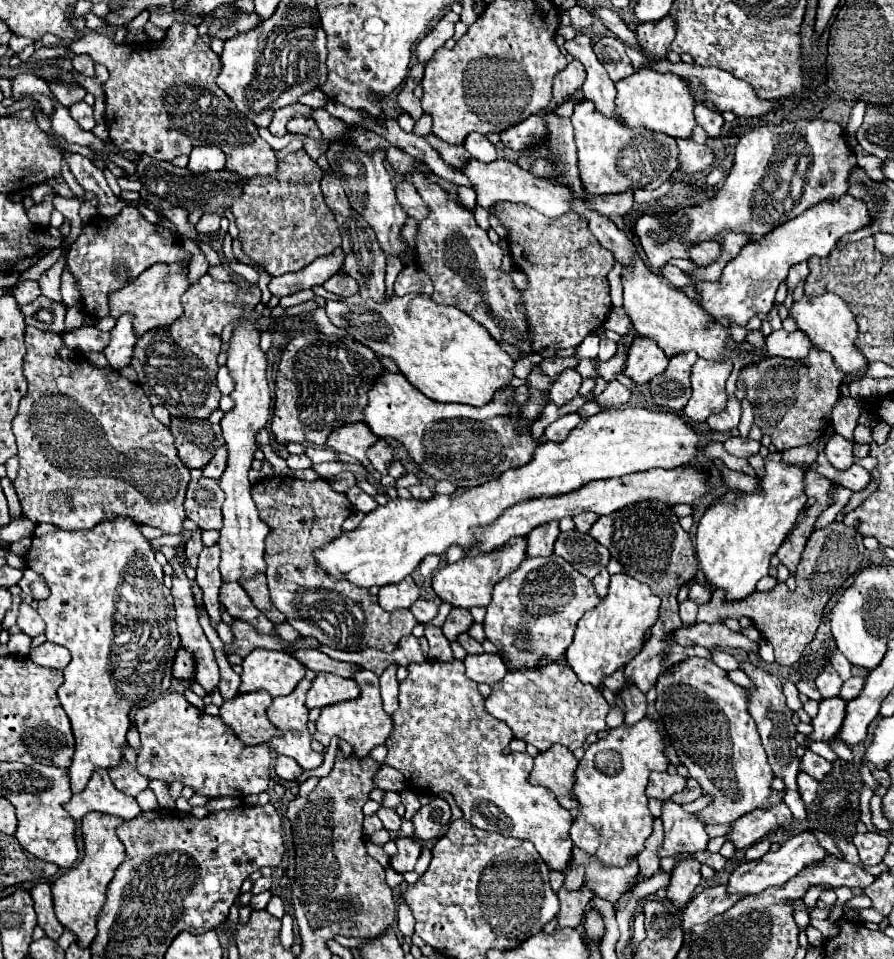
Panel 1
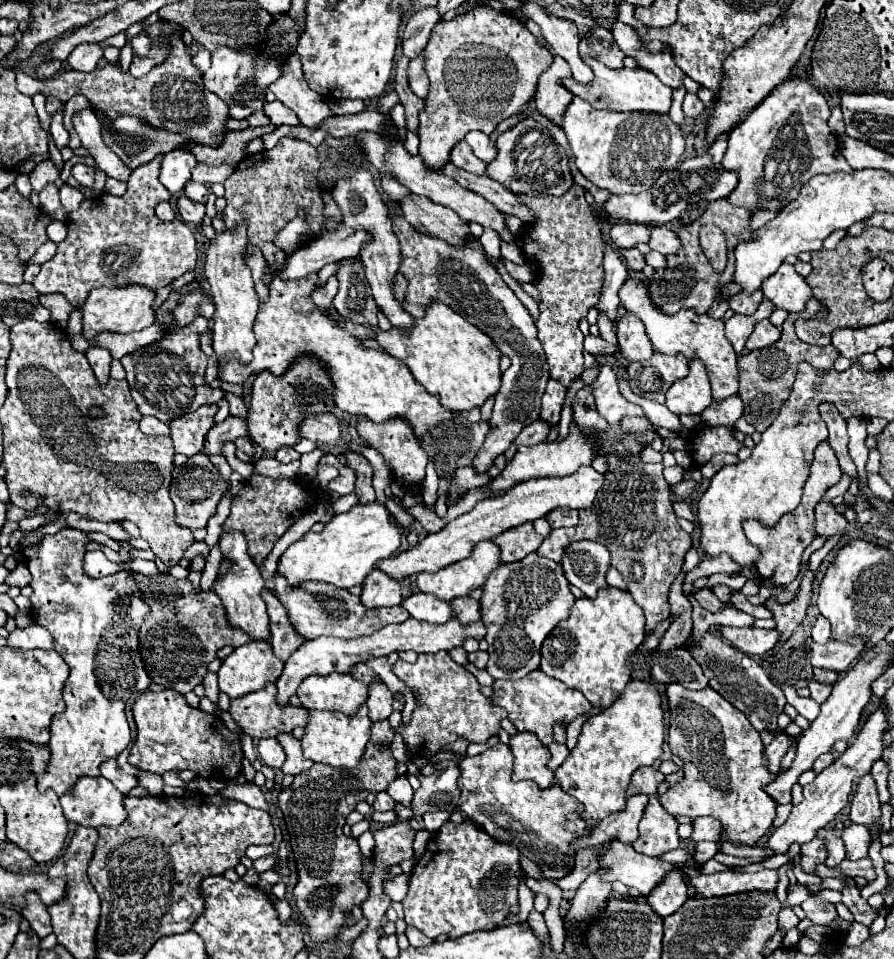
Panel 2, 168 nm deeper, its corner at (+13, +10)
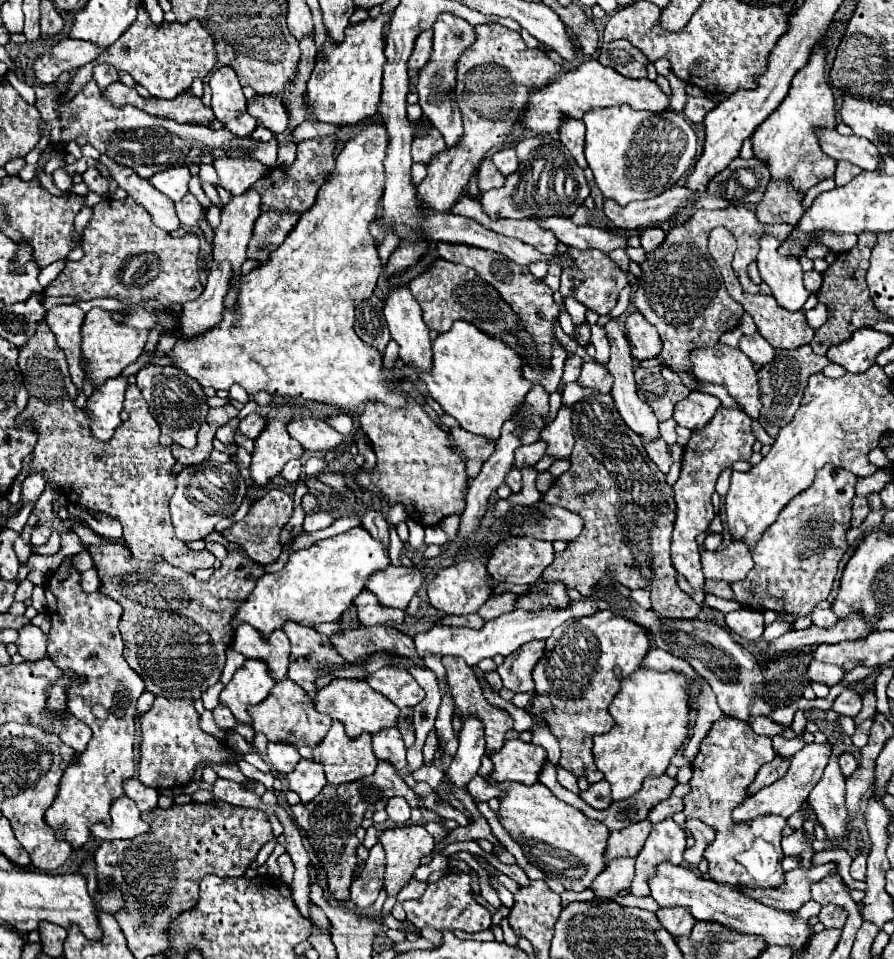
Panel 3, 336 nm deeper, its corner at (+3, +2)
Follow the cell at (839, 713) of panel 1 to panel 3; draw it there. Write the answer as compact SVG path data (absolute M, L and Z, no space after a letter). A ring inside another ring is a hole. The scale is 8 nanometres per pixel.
M777 755L773 761L769 761L767 765L763 765L763 767L759 769L759 773L757 773L755 781L749 785L747 793L749 793L749 795L755 795L759 789L763 789L763 787L775 783L777 779L781 779L781 775L785 775L787 769L789 769L789 759Z

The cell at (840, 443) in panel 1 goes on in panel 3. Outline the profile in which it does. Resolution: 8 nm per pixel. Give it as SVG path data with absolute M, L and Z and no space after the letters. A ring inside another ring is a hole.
M831 463L817 471L813 485L799 493L761 535L751 553L755 567L743 581L731 583L735 601L757 611L773 609L777 613L801 617L811 613L815 603L827 599L835 581L837 565L847 551L845 533L851 519L855 481L857 477L851 471Z

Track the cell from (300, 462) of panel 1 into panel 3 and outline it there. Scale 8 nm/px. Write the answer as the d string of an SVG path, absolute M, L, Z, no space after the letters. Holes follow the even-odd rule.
M289 461L289 463L283 467L281 475L283 475L283 479L285 479L287 483L297 483L297 481L301 479L301 469L303 469L303 463L301 463L301 461Z

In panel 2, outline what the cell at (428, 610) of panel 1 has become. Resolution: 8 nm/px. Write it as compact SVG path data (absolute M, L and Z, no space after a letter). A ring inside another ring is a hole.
M413 593L401 603L413 619L427 621L427 623L447 623L453 617L453 607L447 601L437 599L435 595Z

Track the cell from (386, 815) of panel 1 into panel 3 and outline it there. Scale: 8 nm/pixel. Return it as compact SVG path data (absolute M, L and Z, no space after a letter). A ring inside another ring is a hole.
M393 797L387 803L387 815L389 815L391 821L401 825L401 823L406 823L410 819L411 807L403 797Z

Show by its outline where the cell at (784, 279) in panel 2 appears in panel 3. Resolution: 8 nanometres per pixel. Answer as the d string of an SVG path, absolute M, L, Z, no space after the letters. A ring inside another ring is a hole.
M765 235L757 255L757 267L763 281L771 287L773 297L787 311L801 311L809 291L803 285L803 271L797 259L777 253L781 241Z

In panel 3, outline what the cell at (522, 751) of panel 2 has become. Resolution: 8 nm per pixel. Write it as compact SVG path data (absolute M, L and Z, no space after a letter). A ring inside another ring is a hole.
M515 739L505 741L503 749L491 755L491 761L495 765L491 773L493 779L533 785L539 781L539 773L547 761L547 753L539 745Z

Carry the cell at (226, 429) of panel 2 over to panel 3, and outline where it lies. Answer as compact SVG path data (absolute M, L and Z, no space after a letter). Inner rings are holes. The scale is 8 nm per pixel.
M251 413L239 421L237 431L249 439L255 439L263 431L263 427L265 427L265 419L259 413Z

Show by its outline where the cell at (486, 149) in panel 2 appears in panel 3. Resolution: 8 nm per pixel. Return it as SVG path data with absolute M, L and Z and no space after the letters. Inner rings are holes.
M501 149L497 153L491 155L495 167L503 173L503 175L511 175L513 171L517 171L519 167L519 161L517 161L517 155L515 155L515 149Z

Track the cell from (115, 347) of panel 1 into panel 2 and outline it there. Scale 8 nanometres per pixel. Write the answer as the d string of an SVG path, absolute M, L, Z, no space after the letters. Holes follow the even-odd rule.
M89 347L85 355L87 355L89 363L91 363L91 369L95 371L97 381L101 385L109 383L109 379L111 379L109 377L109 369L111 369L111 361L113 361L113 357L109 355L109 351L101 349L101 347Z

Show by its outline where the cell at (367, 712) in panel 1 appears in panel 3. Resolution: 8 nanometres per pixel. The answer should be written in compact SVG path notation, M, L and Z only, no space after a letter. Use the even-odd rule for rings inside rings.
M333 721L327 737L313 749L313 759L323 763L325 777L331 785L351 783L371 775L377 767L377 757L371 749L371 735L349 739L345 727Z

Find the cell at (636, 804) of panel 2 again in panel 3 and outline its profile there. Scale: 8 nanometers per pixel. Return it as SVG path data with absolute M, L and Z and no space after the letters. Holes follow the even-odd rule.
M671 795L669 799L657 803L657 807L653 807L653 811L649 811L647 821L651 821L651 823L661 823L663 819L673 817L673 815L679 813L681 809L683 809L683 801L681 801L679 797L673 797L673 795Z

